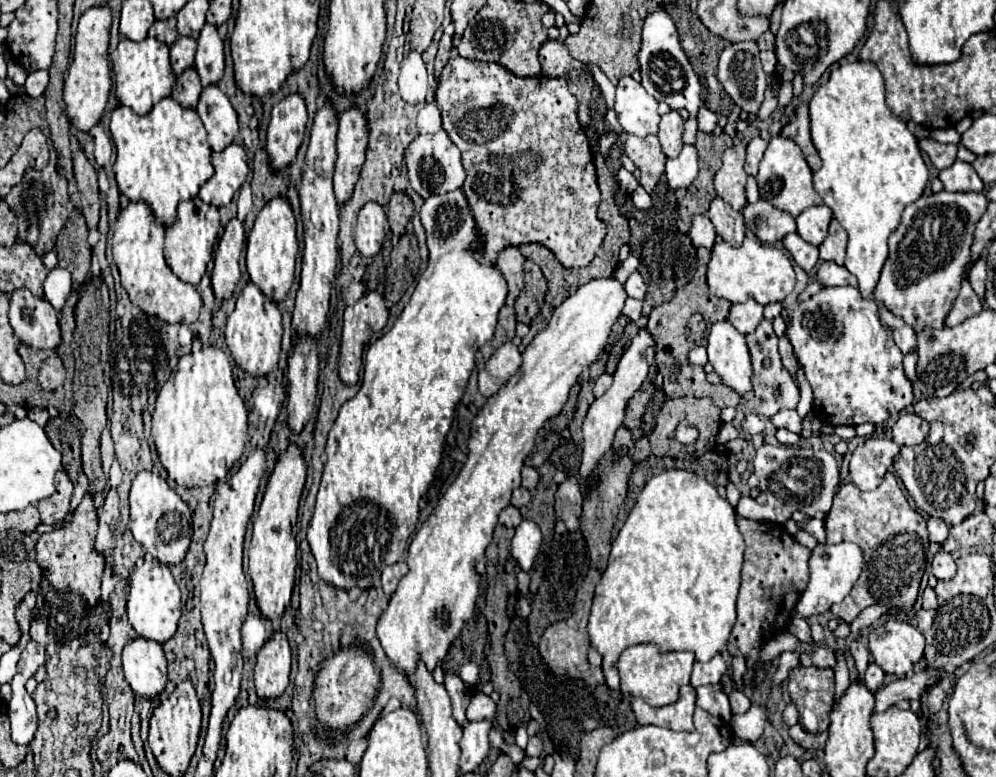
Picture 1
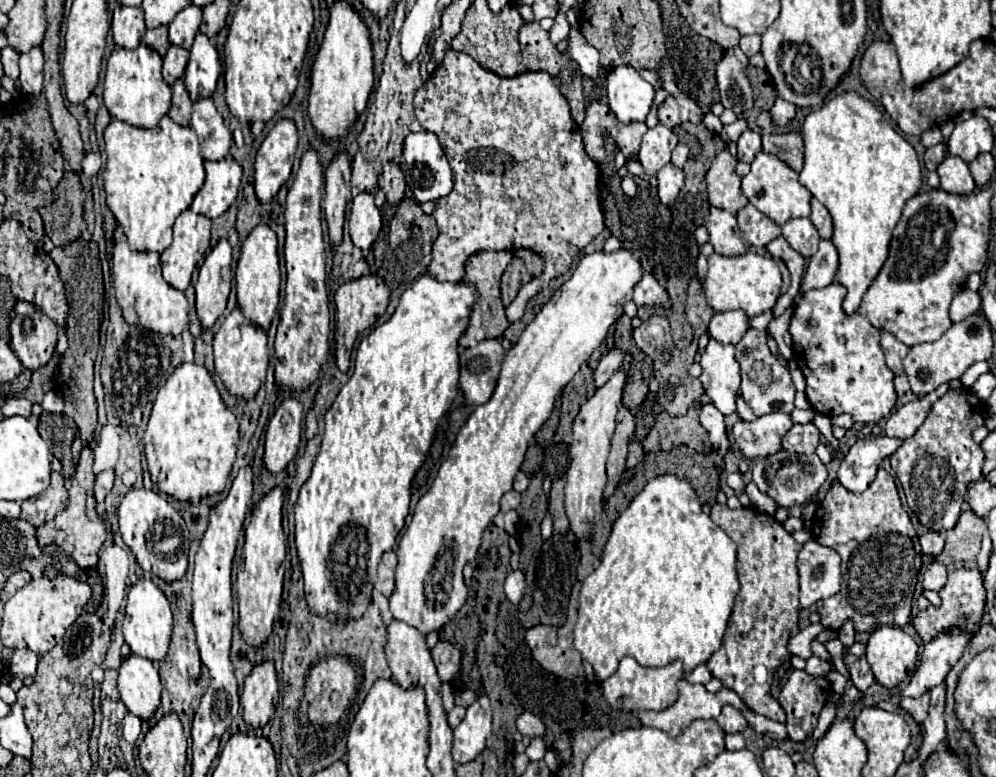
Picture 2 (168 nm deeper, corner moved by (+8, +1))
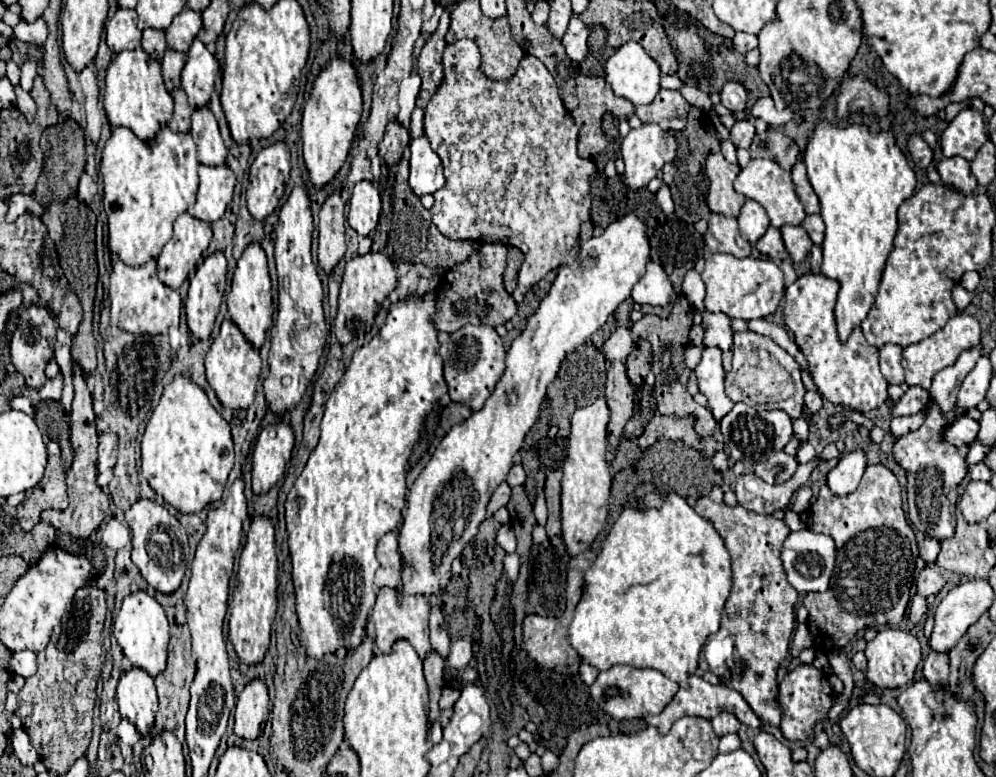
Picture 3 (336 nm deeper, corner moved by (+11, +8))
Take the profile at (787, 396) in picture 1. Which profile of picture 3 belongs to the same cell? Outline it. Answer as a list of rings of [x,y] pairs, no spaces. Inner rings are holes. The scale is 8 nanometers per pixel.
[[[754,331],[734,333],[734,357],[732,357],[732,371],[726,375],[726,395],[738,403],[746,403],[750,407],[764,407],[764,409],[784,409],[792,419],[802,415],[804,405],[804,385],[800,381],[800,365],[790,357],[782,347],[778,347],[770,337],[758,335]]]

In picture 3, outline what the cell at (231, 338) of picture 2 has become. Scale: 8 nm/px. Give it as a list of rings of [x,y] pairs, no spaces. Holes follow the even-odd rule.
[[[226,317],[222,321],[218,337],[214,339],[214,343],[206,355],[206,377],[208,377],[208,383],[214,389],[216,397],[220,399],[220,403],[234,411],[250,407],[256,397],[260,369],[262,369],[262,359],[260,359],[258,349],[244,337],[244,333],[236,327],[236,323],[230,317]]]

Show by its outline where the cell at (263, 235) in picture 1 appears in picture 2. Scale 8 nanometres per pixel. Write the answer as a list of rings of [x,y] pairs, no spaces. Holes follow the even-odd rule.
[[[265,224],[255,226],[253,232],[243,242],[241,258],[237,262],[235,280],[237,280],[237,304],[243,310],[245,318],[249,318],[255,326],[259,326],[267,332],[269,326],[271,326],[271,320],[277,312],[279,284],[281,284],[279,256],[277,256],[277,236],[269,226],[265,226]]]

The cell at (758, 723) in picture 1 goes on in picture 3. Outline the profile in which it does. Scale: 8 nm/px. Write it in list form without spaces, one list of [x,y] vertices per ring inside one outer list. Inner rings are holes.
[[[736,733],[724,735],[720,737],[720,753],[728,753],[728,751],[736,751],[740,747],[740,737]]]

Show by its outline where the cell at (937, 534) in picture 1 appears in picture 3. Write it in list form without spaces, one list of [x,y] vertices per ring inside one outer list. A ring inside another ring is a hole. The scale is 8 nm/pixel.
[[[922,537],[922,539],[918,541],[918,547],[920,547],[920,557],[922,557],[926,563],[934,563],[934,561],[936,561],[938,551],[940,551],[940,541],[938,541],[938,539]]]

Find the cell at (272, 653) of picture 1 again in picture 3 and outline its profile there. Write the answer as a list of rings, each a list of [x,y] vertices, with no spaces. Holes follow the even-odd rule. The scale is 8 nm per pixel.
[[[252,679],[236,701],[234,733],[244,739],[256,739],[268,719],[268,687],[262,679]]]

